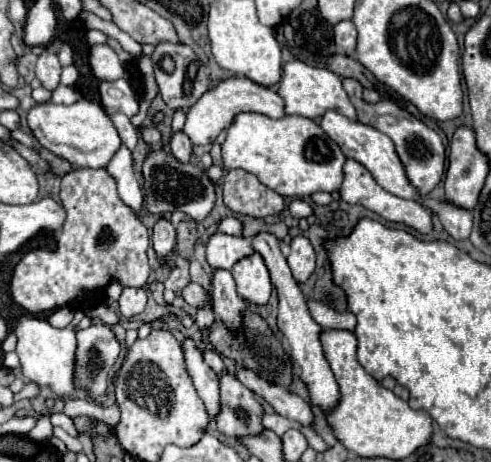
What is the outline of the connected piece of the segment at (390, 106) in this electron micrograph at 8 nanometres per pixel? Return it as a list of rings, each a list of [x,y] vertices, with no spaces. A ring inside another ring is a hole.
[[[345,78],[343,80],[343,88],[345,92],[349,94],[353,106],[357,108],[357,116],[359,116],[359,122],[367,124],[367,126],[373,126],[375,130],[387,134],[395,148],[397,148],[397,154],[407,170],[407,176],[411,180],[411,184],[421,192],[421,194],[429,194],[443,178],[443,172],[445,172],[445,146],[443,146],[443,140],[437,132],[433,132],[431,128],[427,128],[421,120],[413,118],[409,112],[401,110],[395,102],[391,100],[381,100],[377,104],[367,104],[361,100],[361,94],[363,94],[363,86],[357,82],[357,80],[351,80],[351,78]]]

